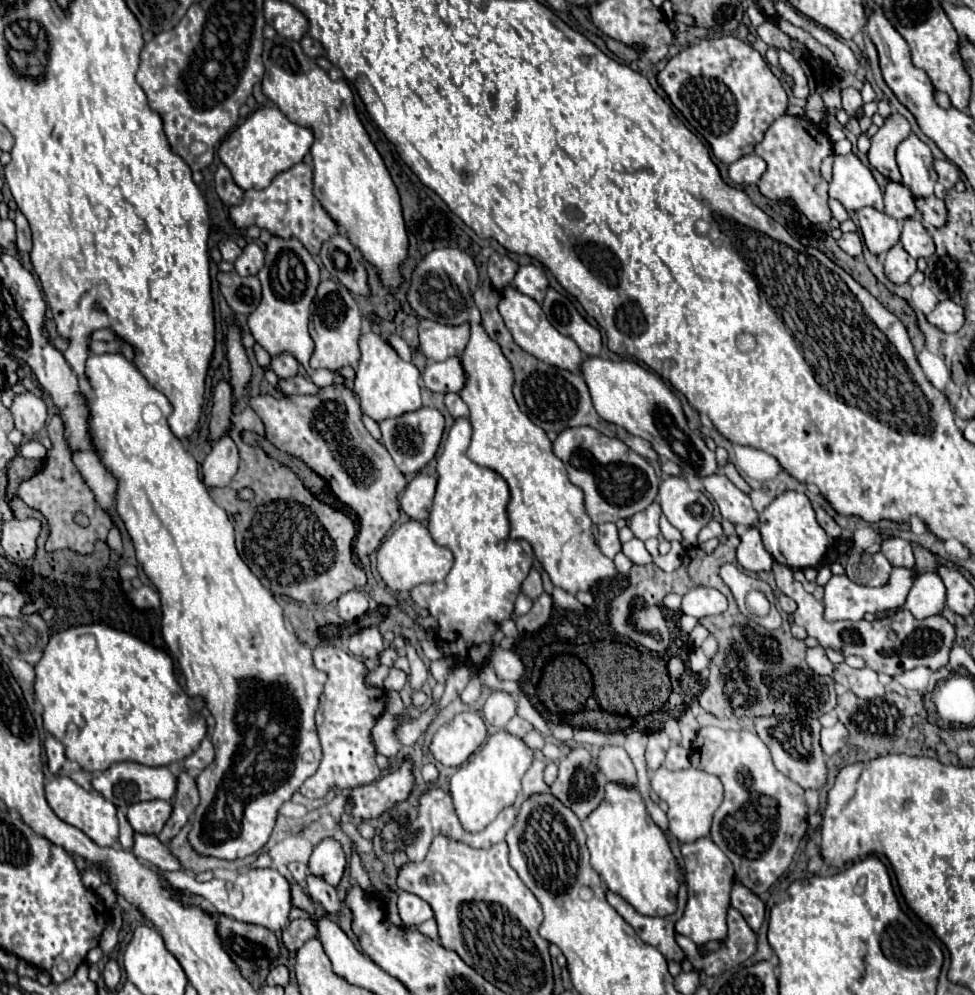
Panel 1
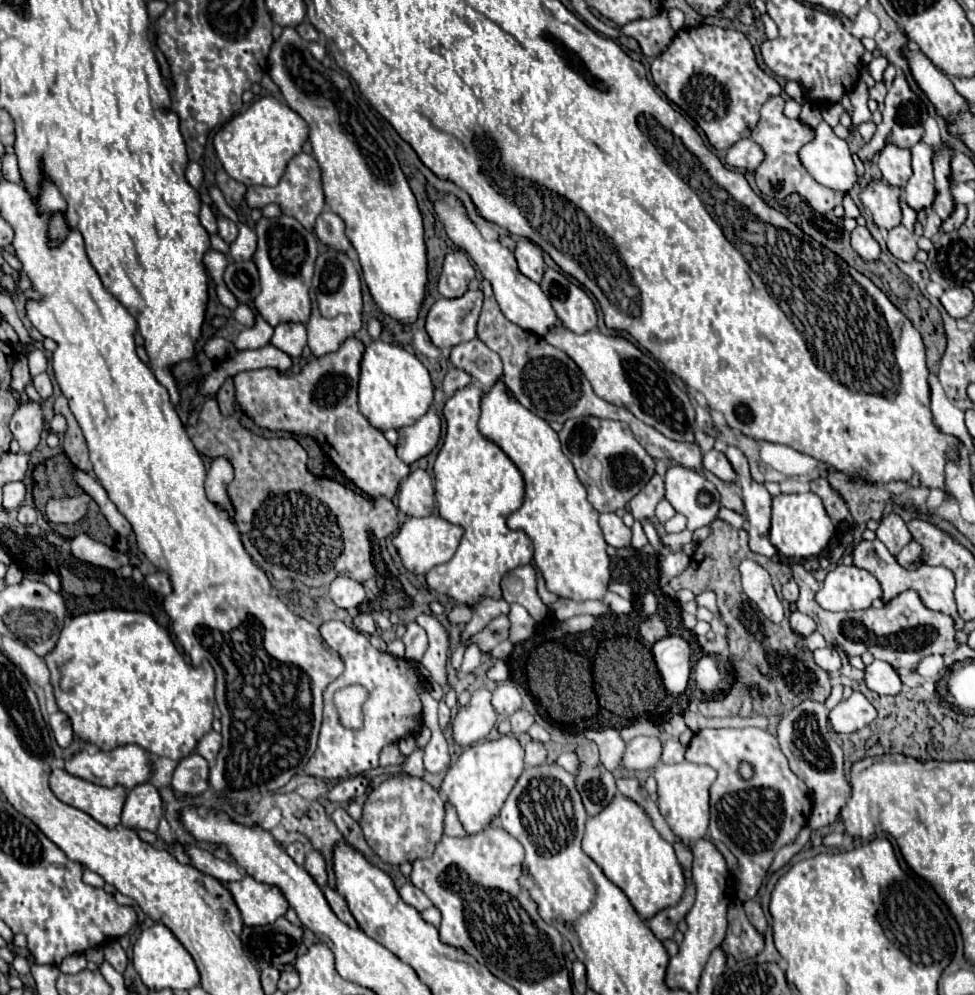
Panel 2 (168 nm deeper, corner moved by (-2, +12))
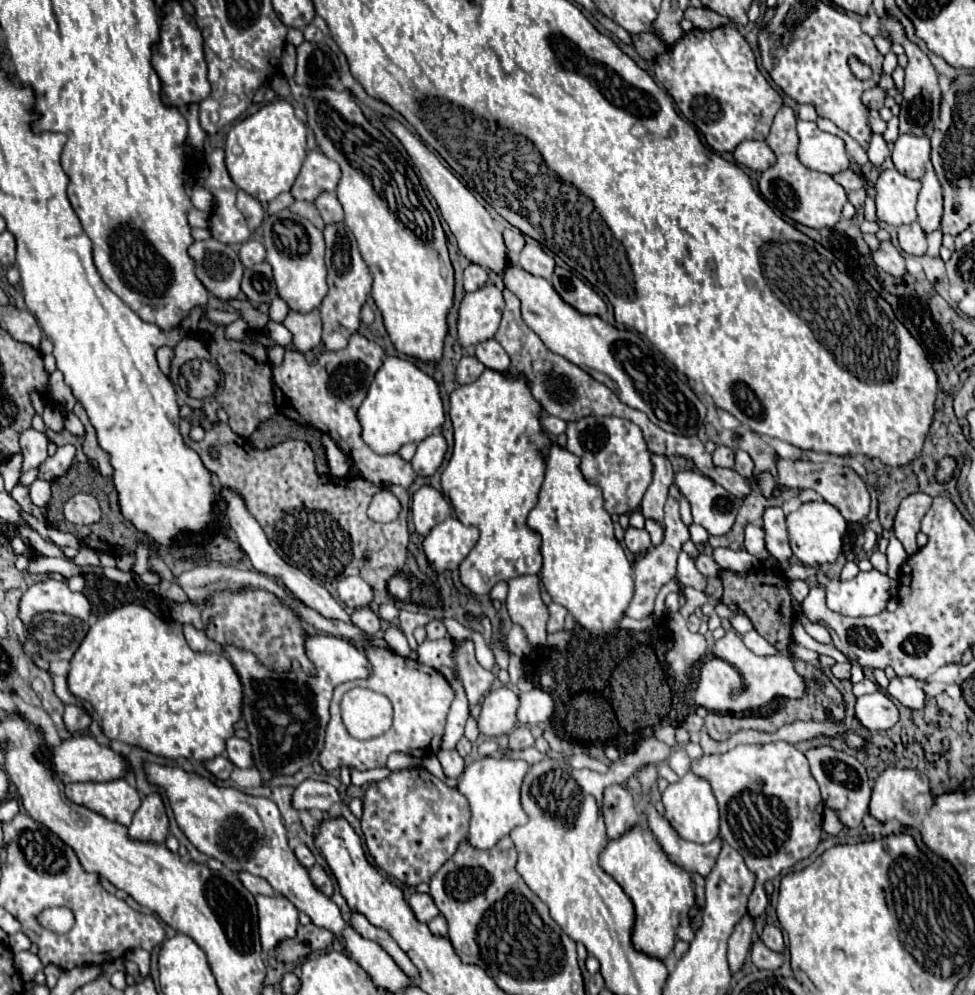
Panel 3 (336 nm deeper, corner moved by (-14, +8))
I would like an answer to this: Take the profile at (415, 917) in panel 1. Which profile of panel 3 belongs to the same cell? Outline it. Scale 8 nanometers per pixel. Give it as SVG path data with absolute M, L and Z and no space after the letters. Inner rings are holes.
M412 894L408 904L410 904L414 916L418 918L418 922L422 922L422 924L428 924L432 918L436 918L440 914L430 894Z

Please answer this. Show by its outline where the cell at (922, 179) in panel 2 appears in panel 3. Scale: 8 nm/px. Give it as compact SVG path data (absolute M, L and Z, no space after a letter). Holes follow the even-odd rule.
M930 168L926 172L926 176L922 178L922 190L918 194L918 224L922 226L922 230L934 232L940 228L940 218L942 218L942 186L934 174L934 170Z

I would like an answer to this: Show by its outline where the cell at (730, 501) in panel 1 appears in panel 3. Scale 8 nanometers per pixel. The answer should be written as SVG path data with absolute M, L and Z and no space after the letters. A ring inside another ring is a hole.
M718 446L712 454L714 464L722 468L734 468L734 452L728 446Z

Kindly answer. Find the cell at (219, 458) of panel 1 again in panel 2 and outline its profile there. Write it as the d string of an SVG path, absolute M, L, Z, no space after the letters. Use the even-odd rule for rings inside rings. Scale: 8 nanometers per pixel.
M224 456L214 458L208 472L206 472L206 494L212 502L222 504L230 512L232 512L232 504L228 500L226 486L232 478L234 478L234 466L230 464L230 460Z

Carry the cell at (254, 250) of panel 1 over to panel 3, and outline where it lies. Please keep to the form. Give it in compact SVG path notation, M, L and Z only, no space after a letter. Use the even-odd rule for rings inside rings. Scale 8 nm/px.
M248 240L248 242L242 244L238 256L240 256L244 268L248 268L248 266L254 266L254 264L262 262L262 260L266 258L266 250L264 250L262 242L258 242L258 240Z

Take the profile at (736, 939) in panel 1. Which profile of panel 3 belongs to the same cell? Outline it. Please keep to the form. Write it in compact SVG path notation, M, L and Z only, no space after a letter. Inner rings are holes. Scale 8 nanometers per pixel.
M756 940L752 944L752 962L756 968L764 968L764 970L776 970L782 966L782 956L778 952L768 950L762 940Z

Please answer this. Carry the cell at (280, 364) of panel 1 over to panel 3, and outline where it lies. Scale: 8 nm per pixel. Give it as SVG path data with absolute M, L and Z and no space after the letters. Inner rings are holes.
M318 308L308 312L308 314L300 314L296 310L290 310L288 316L284 318L284 326L292 332L294 336L294 346L300 352L312 350L320 344L320 334L322 334L322 322L320 322L320 312Z

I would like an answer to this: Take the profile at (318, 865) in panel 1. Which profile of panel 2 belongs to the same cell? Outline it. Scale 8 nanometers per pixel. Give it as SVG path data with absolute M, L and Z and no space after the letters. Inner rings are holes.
M312 850L310 854L306 854L304 868L306 868L306 872L316 880L316 884L320 884L320 886L326 884L328 874L326 874L326 860L324 860L324 854L320 854L318 850Z

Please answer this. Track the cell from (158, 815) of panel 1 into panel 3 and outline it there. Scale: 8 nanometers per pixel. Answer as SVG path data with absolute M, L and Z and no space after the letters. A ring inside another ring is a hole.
M158 792L142 800L140 808L134 812L132 824L128 826L128 836L140 842L164 844L168 836L168 816Z

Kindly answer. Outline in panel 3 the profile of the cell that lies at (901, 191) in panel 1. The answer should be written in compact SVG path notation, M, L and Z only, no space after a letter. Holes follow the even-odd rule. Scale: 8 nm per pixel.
M900 134L892 150L894 166L908 178L920 178L922 166L930 158L930 138Z

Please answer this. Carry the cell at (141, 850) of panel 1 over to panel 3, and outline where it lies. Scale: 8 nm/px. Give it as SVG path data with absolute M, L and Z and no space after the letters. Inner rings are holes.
M240 872L238 878L242 880L242 884L246 886L246 890L250 890L252 894L266 894L266 896L274 896L274 888L260 876L252 876L248 872Z

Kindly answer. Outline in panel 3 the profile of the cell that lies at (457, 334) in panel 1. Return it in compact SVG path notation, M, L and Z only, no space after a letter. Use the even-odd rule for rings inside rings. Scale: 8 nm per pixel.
M494 284L466 294L458 310L458 340L464 348L494 338L502 318L504 298Z

